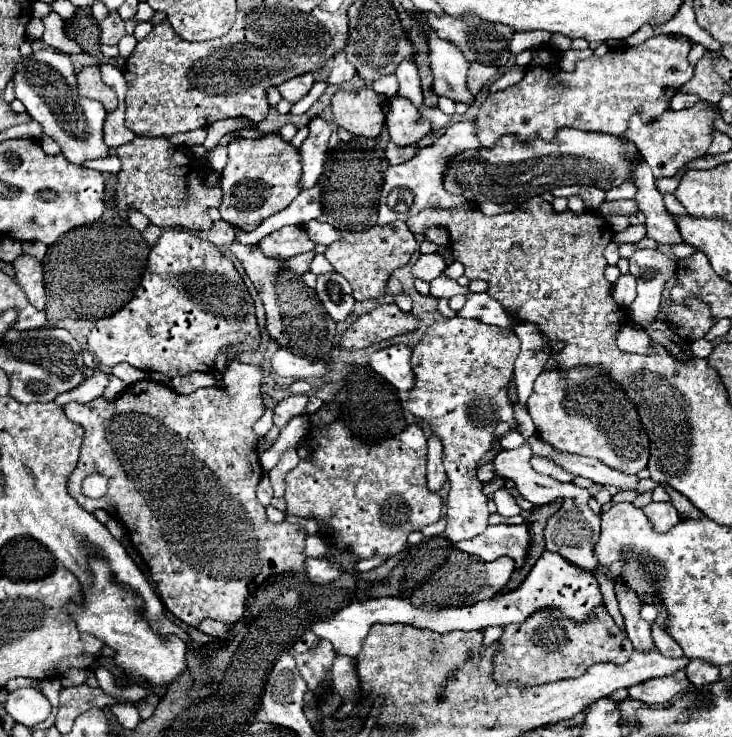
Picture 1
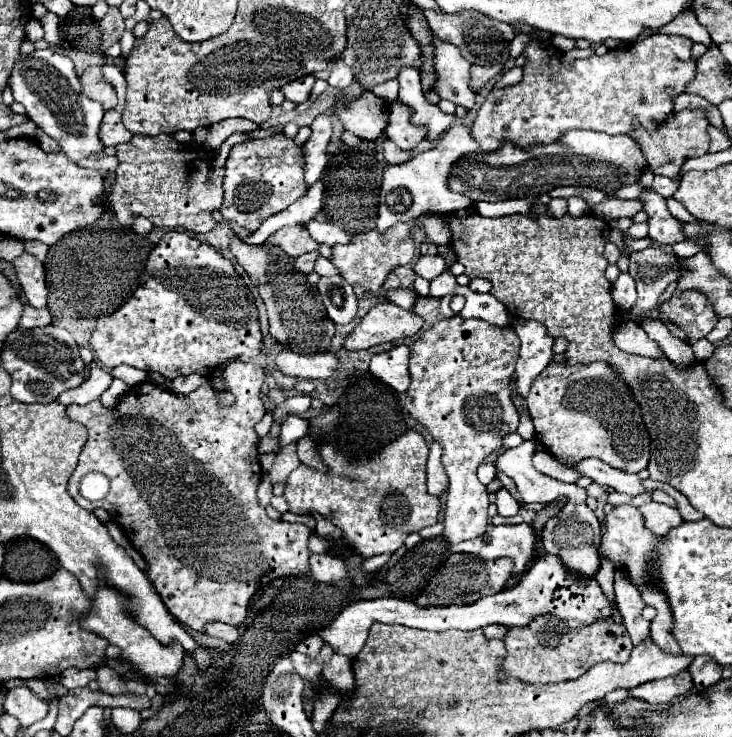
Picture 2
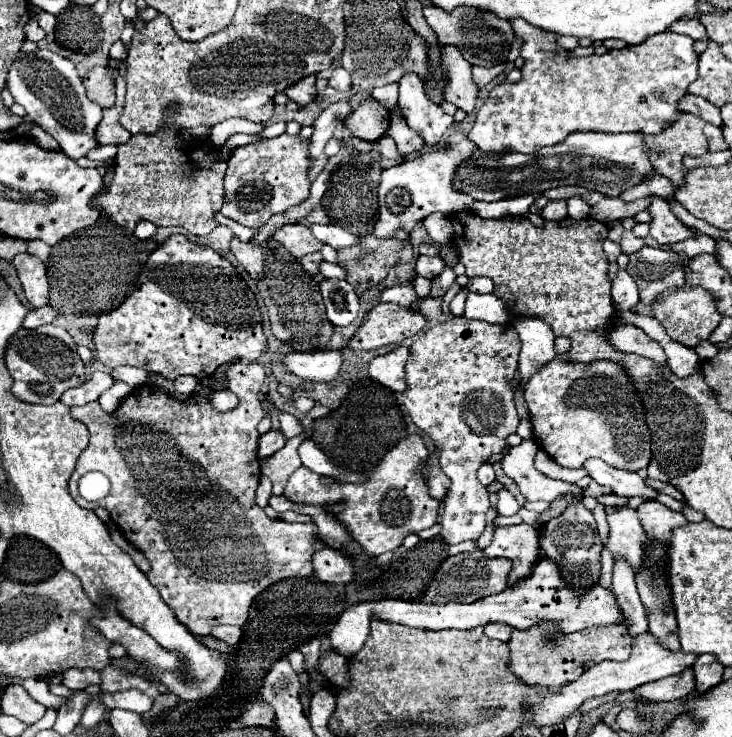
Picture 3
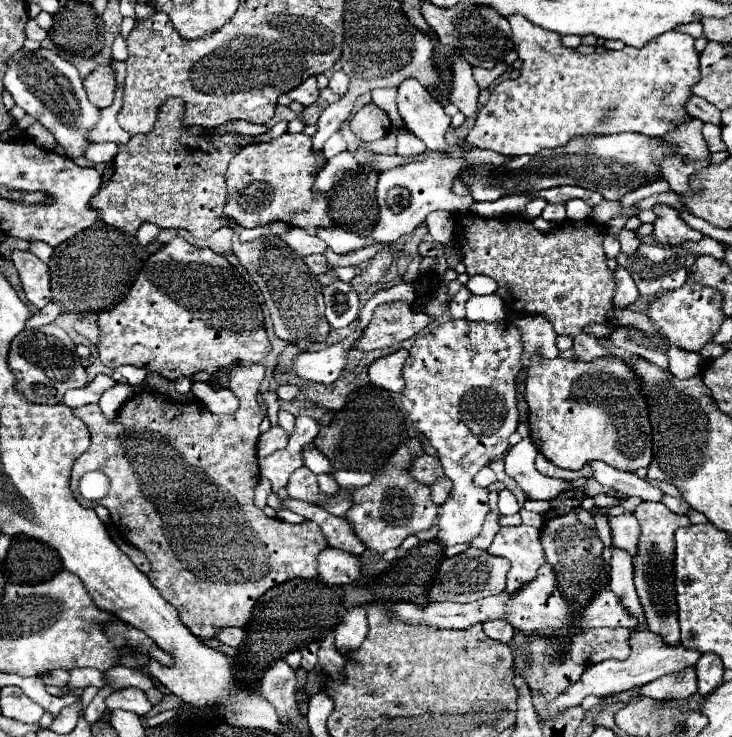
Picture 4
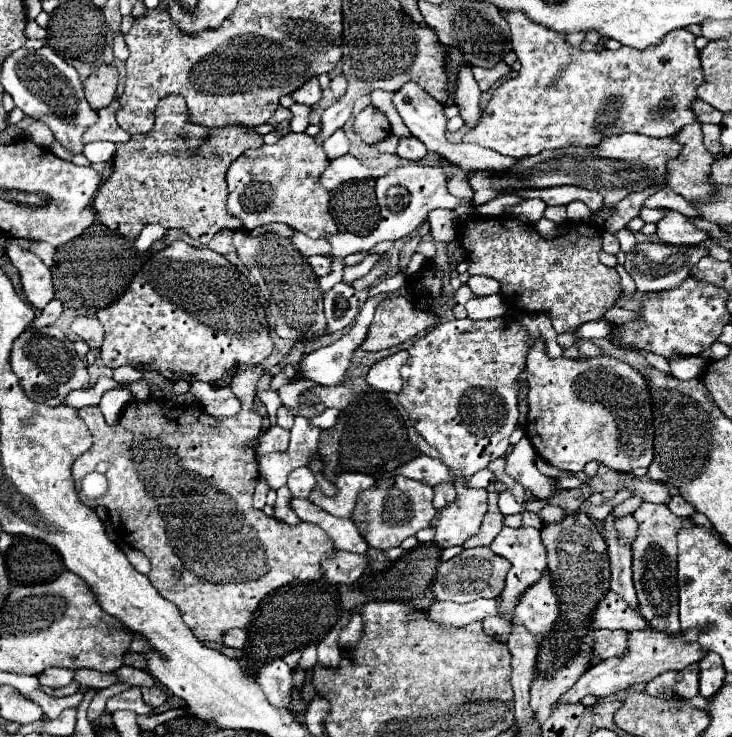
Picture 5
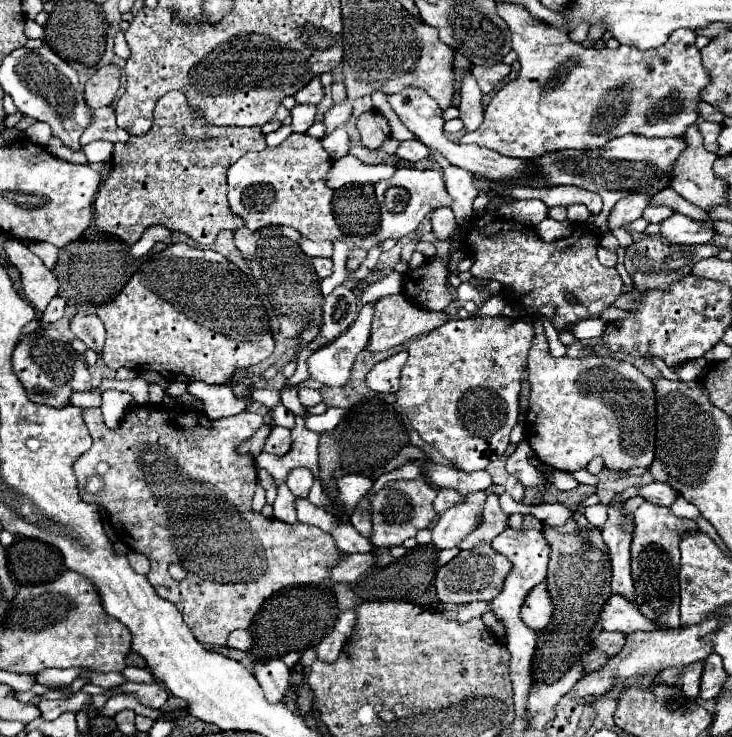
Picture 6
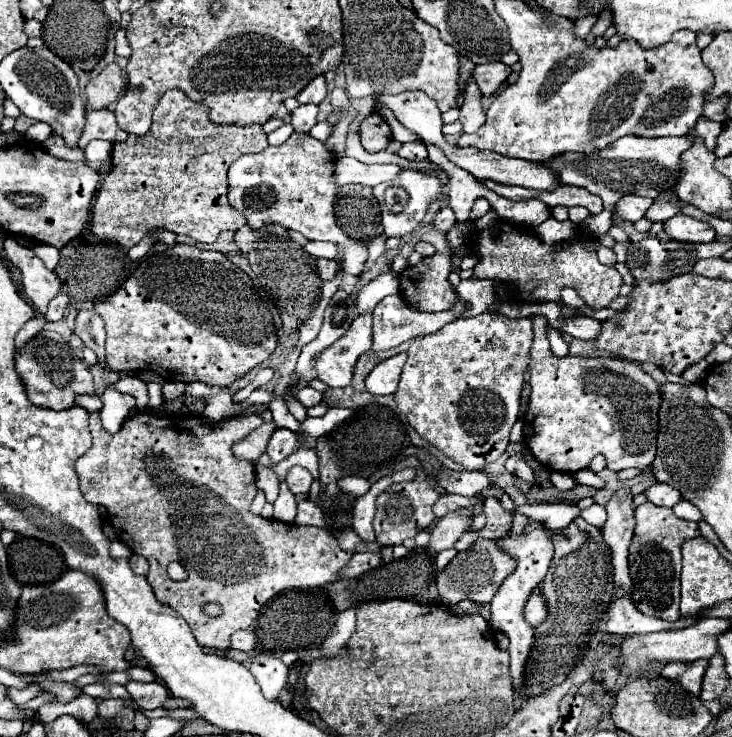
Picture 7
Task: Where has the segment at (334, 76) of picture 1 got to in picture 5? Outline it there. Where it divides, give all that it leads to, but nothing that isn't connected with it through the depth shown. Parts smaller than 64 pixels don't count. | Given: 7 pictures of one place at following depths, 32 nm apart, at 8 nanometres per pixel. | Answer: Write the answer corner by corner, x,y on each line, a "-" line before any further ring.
336,76
336,78
332,78
332,82
330,82
330,90
332,90
334,98
340,100
340,98
346,94
346,78
344,78
344,76

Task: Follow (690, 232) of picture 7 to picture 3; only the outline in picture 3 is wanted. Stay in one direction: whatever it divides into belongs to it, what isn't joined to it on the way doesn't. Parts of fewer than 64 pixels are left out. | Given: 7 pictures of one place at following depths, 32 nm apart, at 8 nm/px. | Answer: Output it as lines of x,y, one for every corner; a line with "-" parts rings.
652,196
652,206
648,208
654,216
654,220
650,222
650,236
660,244
676,244
676,242
682,242
686,238
694,238
696,232
692,232
688,226
684,226
676,216
674,212
670,210
668,202
658,198
658,196

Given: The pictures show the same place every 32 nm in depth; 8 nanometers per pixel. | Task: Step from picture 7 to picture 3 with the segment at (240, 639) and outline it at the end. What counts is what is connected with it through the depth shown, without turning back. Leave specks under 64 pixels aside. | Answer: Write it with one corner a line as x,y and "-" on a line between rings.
214,626
212,636
230,644
230,646
236,646
242,638
242,630
238,626

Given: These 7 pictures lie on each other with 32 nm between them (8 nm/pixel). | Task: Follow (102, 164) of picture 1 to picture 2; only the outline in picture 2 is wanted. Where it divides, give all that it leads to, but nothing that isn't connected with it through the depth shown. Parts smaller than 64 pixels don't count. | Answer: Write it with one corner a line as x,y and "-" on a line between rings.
107,156
106,158
96,160
84,158
84,160
78,162
78,165
84,168
115,172
118,167
118,160
115,156

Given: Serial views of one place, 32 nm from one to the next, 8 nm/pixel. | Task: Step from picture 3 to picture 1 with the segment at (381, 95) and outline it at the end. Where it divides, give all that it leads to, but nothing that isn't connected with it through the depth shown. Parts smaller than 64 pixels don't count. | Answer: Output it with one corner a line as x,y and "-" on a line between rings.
384,76
382,80
378,80
378,82
372,84
372,90
378,92
378,94
384,94
388,98
392,98
398,92
398,80
394,76

